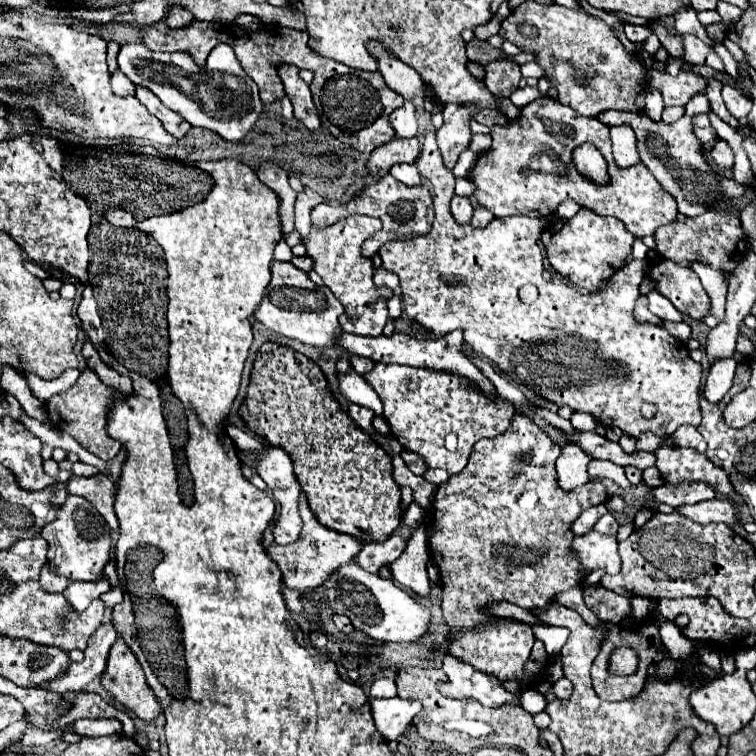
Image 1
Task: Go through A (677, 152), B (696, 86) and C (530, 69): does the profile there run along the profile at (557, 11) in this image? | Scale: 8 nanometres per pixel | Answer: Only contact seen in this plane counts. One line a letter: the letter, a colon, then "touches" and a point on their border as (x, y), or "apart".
A: touches (621, 110)
B: touches (645, 78)
C: touches (541, 66)

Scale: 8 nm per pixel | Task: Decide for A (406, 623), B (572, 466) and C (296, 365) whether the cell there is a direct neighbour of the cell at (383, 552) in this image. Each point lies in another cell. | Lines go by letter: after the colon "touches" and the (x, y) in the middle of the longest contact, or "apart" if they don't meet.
A: touches (364, 569)
B: apart
C: touches (385, 539)

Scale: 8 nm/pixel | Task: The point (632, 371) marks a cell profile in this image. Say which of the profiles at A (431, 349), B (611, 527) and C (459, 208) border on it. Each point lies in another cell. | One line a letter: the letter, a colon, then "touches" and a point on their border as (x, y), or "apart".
A: touches (449, 333)
B: apart
C: touches (453, 215)

